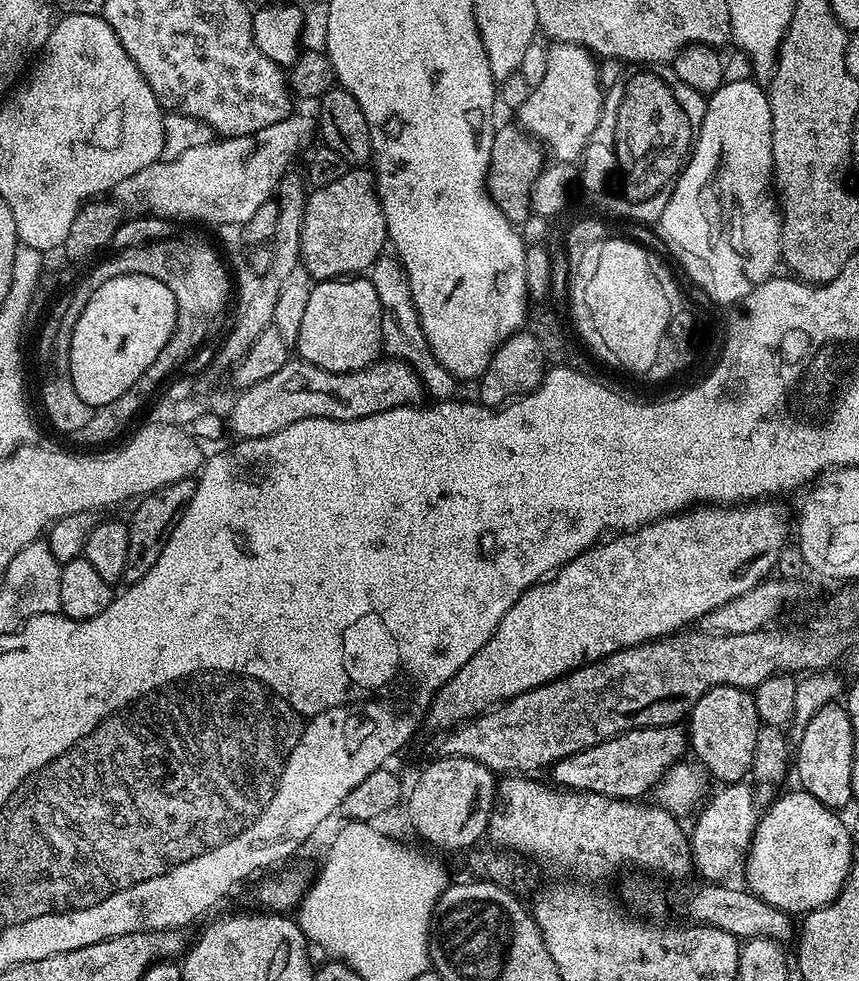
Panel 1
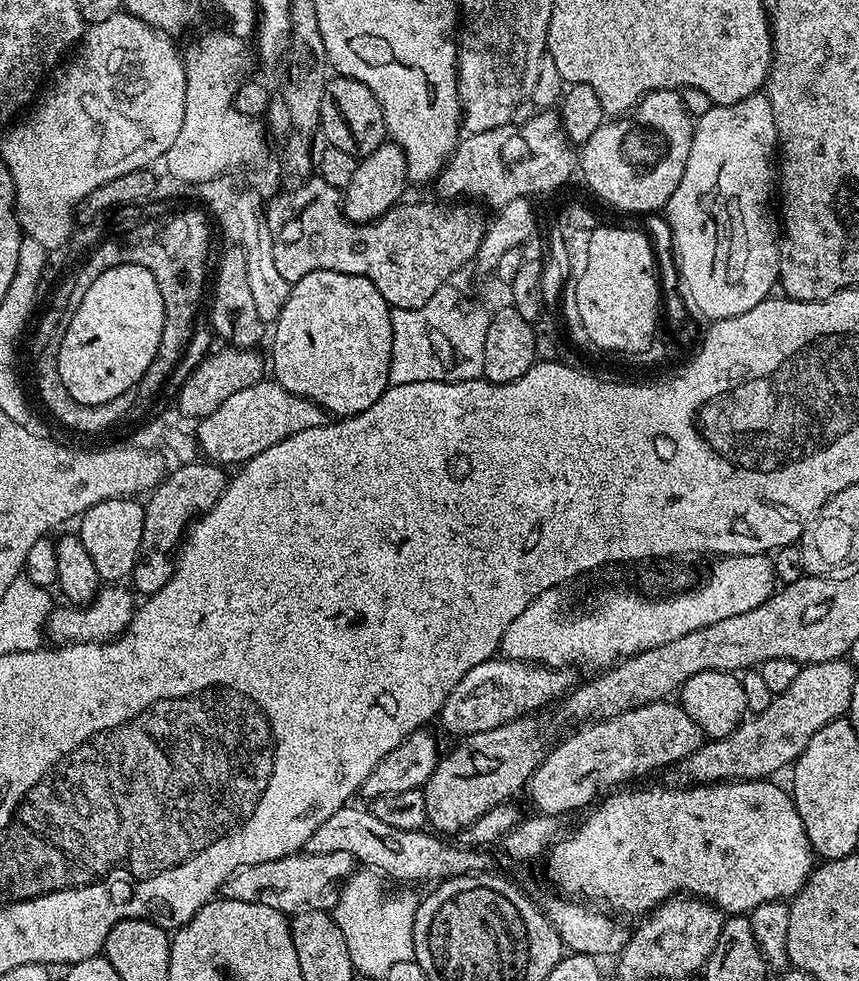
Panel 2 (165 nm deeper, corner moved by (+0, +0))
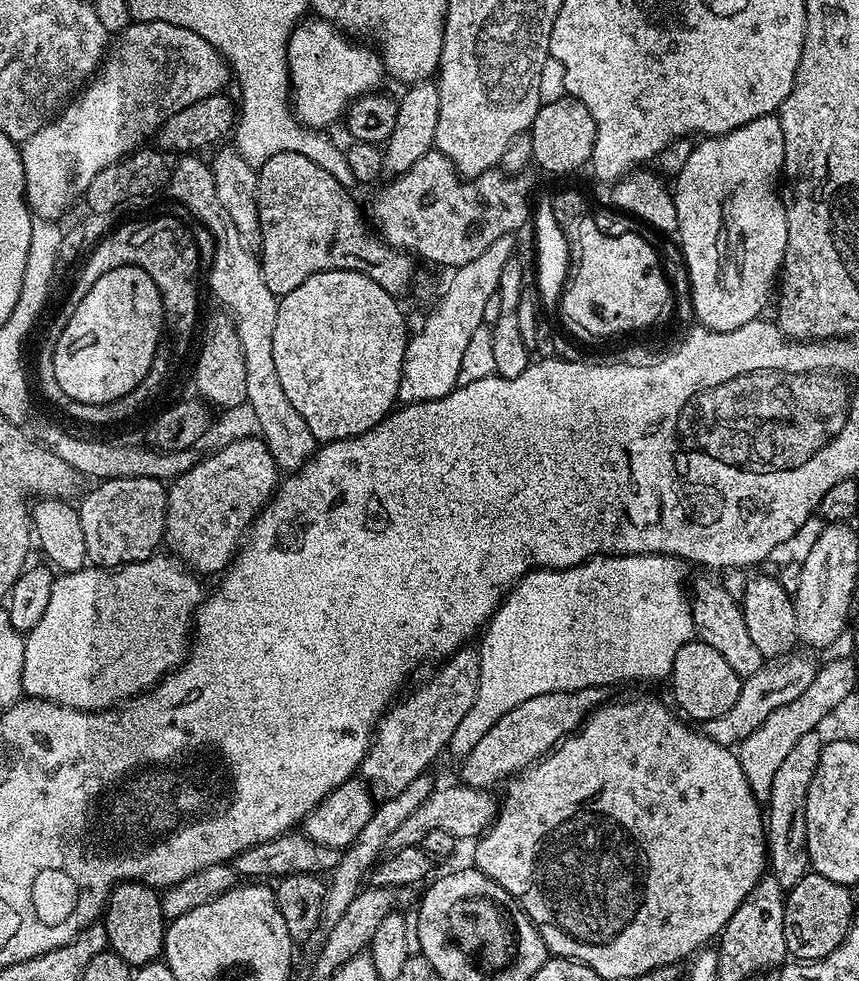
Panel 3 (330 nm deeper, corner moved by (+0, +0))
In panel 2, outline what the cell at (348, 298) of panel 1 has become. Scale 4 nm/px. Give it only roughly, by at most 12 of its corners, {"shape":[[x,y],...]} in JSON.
{"shape":[[364,276],[295,281],[276,383],[333,417],[390,386],[392,308]]}

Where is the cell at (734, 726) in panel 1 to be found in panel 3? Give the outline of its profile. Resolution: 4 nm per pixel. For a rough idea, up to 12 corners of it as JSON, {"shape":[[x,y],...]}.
{"shape":[[689,640],[670,677],[689,721],[726,714],[742,677],[714,646]]}

